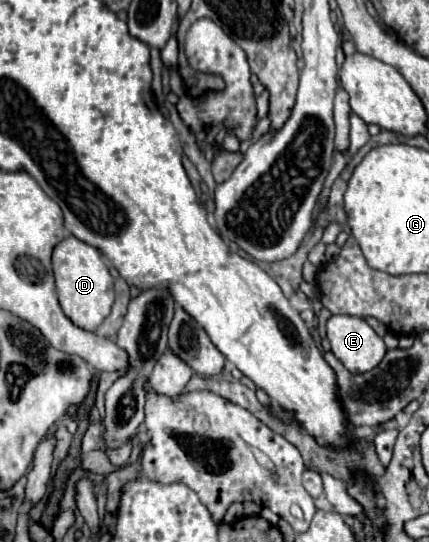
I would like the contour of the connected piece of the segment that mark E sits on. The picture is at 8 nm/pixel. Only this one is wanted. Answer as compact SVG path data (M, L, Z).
M332 315L326 323L326 337L332 345L332 353L350 373L374 369L386 353L384 341L362 317Z

